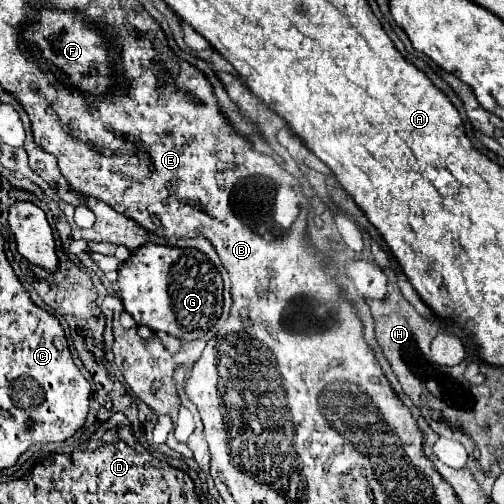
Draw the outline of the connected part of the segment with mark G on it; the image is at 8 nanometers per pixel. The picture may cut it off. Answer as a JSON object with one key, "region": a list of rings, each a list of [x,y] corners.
{"region":[[[147,242],[121,264],[117,294],[137,326],[165,332],[183,342],[203,338],[219,320],[223,306],[223,280],[215,264],[195,248],[171,248]]]}

